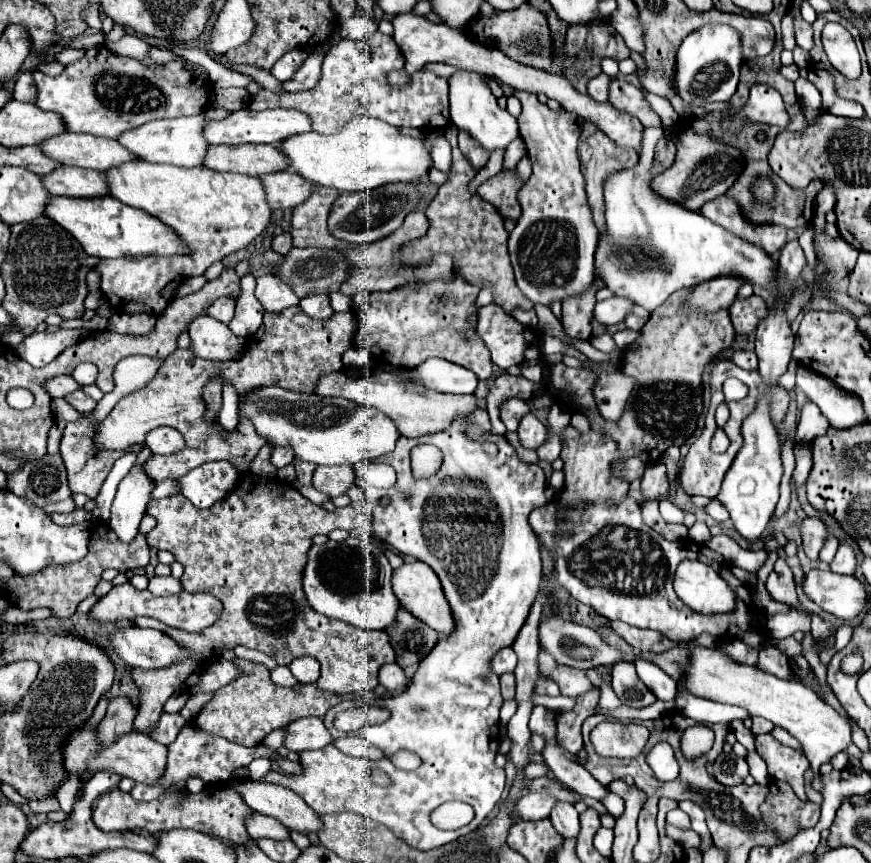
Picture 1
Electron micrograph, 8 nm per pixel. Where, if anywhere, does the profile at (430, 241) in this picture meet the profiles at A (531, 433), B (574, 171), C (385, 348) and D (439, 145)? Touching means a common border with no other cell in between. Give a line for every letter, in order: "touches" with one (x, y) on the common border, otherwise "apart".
A: apart
B: touches (514, 274)
C: touches (466, 281)
D: touches (451, 149)

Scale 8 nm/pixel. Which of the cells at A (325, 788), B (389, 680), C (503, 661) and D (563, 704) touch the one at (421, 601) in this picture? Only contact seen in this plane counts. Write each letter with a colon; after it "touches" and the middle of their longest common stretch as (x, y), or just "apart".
A: touches (442, 593)
B: apart
C: apart
D: apart

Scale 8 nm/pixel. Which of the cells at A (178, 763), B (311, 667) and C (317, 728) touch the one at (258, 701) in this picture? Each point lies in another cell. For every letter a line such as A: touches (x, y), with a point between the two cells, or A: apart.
A: touches (222, 737)
B: touches (307, 682)
C: touches (304, 716)

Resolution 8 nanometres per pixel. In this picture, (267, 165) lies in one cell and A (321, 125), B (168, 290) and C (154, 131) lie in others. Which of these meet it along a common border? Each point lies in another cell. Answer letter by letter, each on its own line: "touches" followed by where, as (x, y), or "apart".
A: apart
B: touches (230, 172)
C: touches (206, 154)

